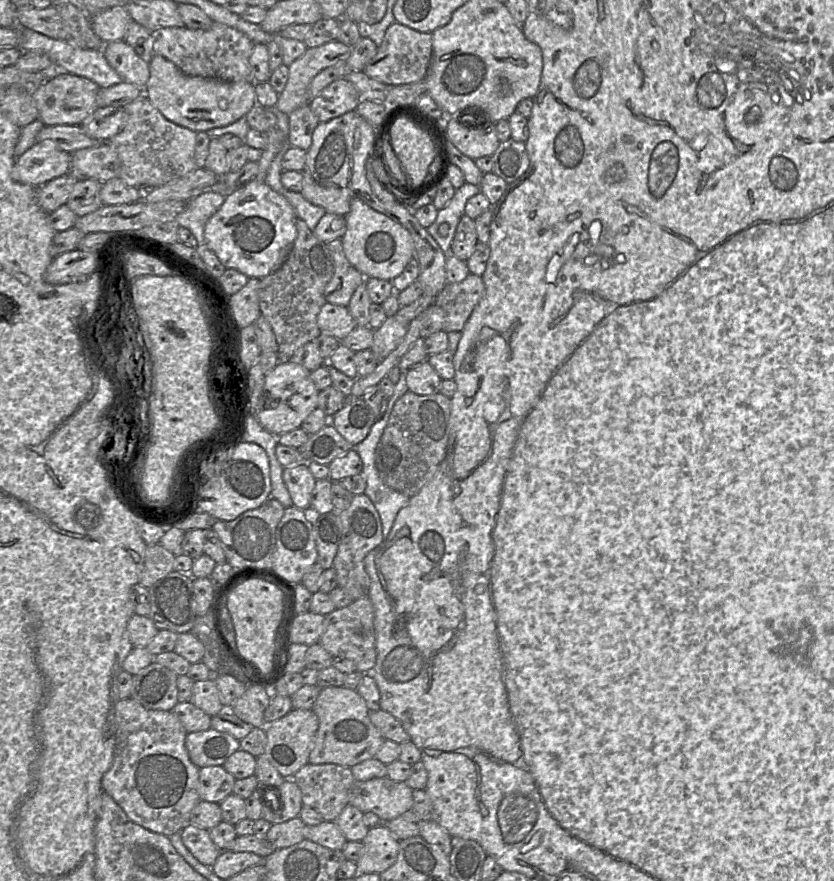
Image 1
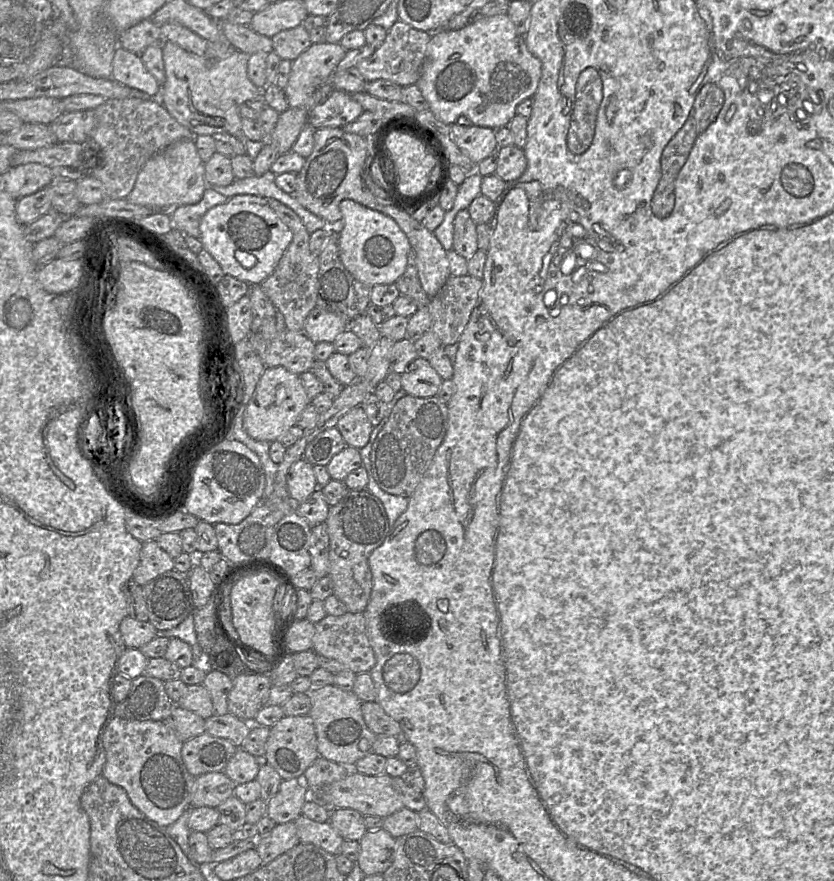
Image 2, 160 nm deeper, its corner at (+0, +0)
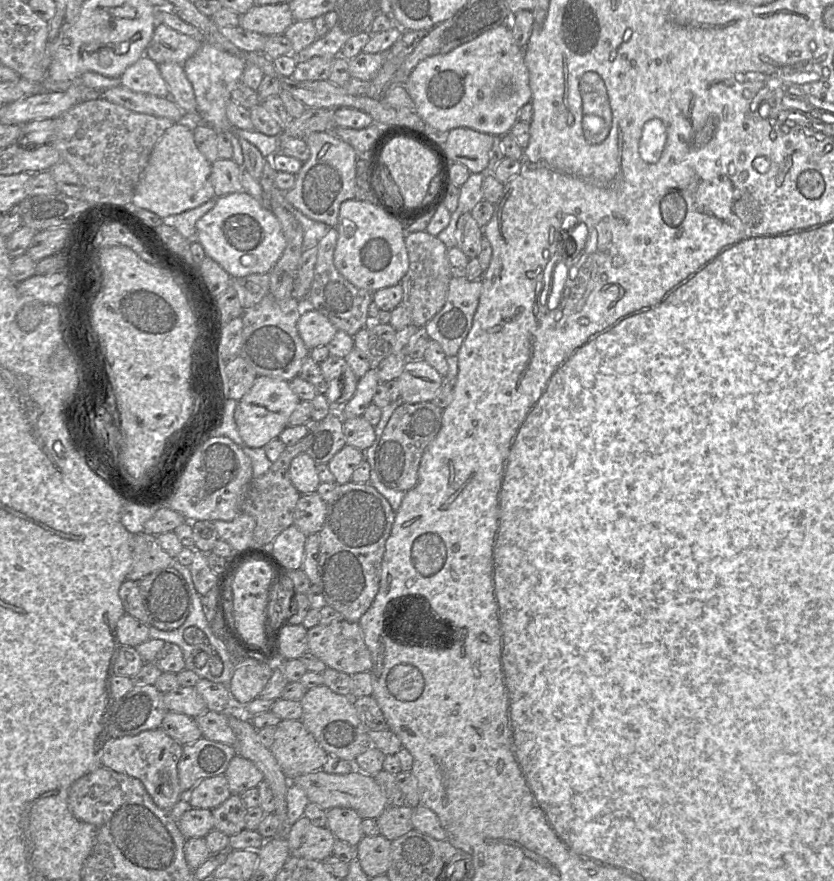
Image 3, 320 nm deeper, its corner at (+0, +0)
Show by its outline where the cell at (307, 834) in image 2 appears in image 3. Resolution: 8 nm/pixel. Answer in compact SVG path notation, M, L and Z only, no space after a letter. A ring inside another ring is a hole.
M302 816L288 826L287 841L291 856L322 861L332 855L336 838L327 827L316 826Z

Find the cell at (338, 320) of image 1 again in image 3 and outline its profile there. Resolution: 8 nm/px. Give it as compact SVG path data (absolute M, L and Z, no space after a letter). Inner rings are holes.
M303 306L298 332L308 349L326 346L337 332L330 320L319 311Z

